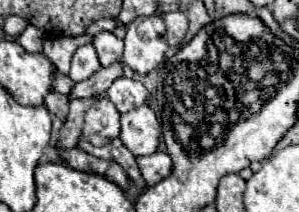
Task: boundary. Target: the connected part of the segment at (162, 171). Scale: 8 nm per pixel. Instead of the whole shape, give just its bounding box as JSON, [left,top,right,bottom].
[137,151,173,185]

